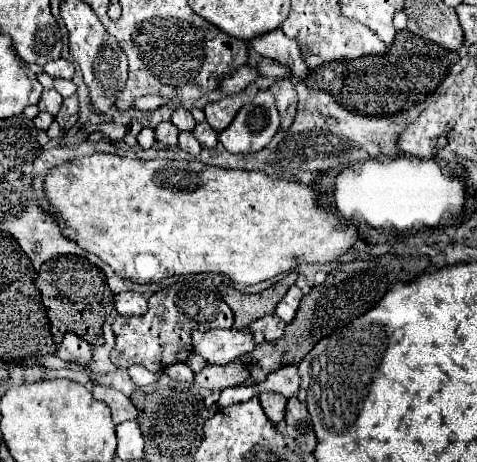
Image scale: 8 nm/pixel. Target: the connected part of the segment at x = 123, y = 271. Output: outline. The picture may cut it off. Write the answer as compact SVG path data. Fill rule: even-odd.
M91 154L91 156L81 156L81 158L75 158L71 162L63 162L55 168L51 168L49 174L45 176L43 188L45 188L45 196L51 204L51 208L59 214L61 222L67 228L75 230L75 244L81 246L83 250L95 254L97 258L101 258L105 264L109 264L119 278L129 278L135 284L153 284L163 278L169 278L169 276L177 276L177 274L201 274L201 272L225 274L239 284L259 284L263 280L269 280L269 278L273 278L281 272L287 272L299 264L305 264L305 262L329 264L339 254L347 252L359 238L357 228L353 224L341 222L335 214L331 214L329 208L319 206L317 194L307 184L299 184L293 180L275 180L263 172L223 170L223 168L215 168L215 166L205 166L199 160L191 160L191 162L163 160L163 158L137 160L137 158L123 158L117 154Z

